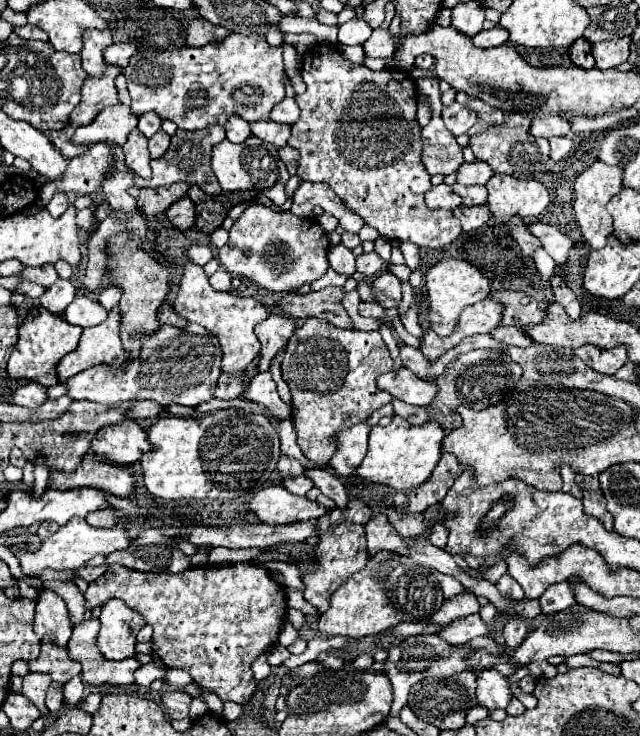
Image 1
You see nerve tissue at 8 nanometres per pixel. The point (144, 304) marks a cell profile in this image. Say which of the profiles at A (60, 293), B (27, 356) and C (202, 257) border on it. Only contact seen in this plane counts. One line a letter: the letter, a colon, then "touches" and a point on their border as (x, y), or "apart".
A: apart
B: apart
C: apart

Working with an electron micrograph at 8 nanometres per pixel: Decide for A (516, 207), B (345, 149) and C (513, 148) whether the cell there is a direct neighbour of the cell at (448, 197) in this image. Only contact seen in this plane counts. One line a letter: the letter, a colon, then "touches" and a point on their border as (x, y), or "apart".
A: apart
B: touches (429, 207)
C: apart

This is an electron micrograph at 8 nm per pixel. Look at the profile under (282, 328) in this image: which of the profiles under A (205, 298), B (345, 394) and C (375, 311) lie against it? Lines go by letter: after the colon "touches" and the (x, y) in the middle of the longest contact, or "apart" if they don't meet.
A: touches (256, 334)
B: touches (290, 337)
C: apart

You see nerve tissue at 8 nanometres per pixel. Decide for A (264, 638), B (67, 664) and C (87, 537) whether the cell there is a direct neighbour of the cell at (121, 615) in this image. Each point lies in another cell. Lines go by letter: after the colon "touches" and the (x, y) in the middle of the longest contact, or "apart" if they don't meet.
A: touches (127, 606)
B: apart
C: apart

